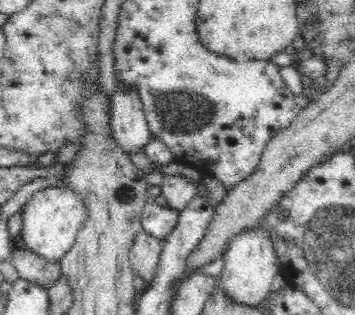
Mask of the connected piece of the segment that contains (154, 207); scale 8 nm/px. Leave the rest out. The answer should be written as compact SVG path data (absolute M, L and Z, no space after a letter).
M148 200L143 207L141 220L143 231L152 237L165 239L177 224L178 212L169 206L160 206L154 200Z

